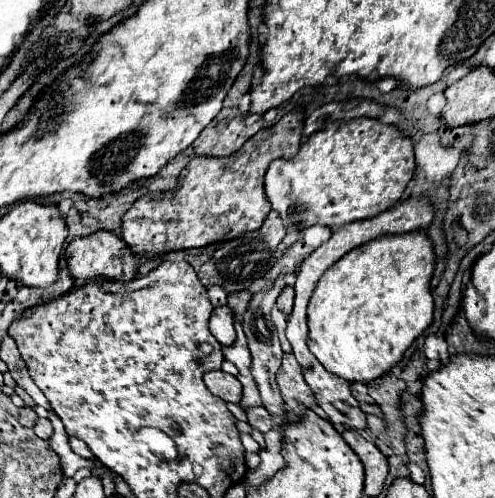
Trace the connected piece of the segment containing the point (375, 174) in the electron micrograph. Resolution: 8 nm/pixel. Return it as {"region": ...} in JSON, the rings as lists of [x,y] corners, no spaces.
{"region":[[[357,118],[349,122],[333,122],[325,130],[315,132],[303,142],[297,156],[291,160],[275,160],[271,162],[265,174],[265,196],[271,202],[273,210],[283,218],[285,226],[297,226],[299,230],[309,226],[327,226],[335,230],[335,226],[343,226],[355,220],[367,220],[377,216],[379,212],[391,208],[397,200],[401,200],[409,180],[415,172],[415,154],[413,142],[395,126],[381,124],[371,118]]]}

